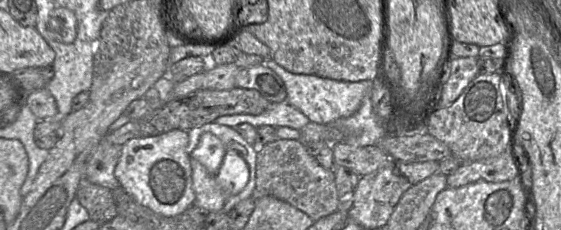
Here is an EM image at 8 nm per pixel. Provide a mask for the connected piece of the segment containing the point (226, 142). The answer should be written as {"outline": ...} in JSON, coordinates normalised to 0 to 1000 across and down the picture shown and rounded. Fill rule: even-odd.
{"outline":[[[383,530],[335,565],[335,591],[337,617],[332,661],[342,730],[346,891],[378,922],[408,926],[424,878],[458,848],[456,691],[460,635],[446,630],[417,557]],[[406,643],[421,652],[437,691],[446,739],[446,770],[439,809],[422,843],[406,843],[390,817],[381,761],[390,739]]]}

